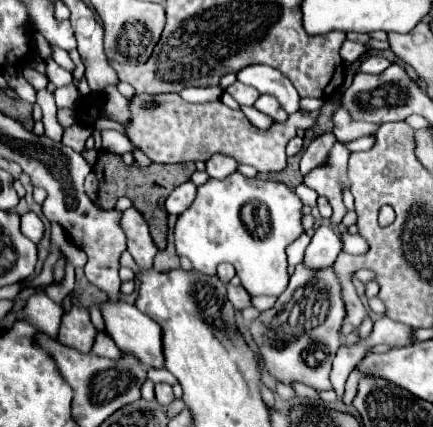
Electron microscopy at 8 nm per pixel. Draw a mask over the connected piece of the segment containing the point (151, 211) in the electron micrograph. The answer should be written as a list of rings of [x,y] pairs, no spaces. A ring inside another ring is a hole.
[[[101,150],[97,164],[93,166],[93,172],[99,178],[99,206],[105,210],[115,208],[115,202],[121,196],[129,196],[133,200],[133,206],[145,216],[145,220],[149,222],[151,228],[151,236],[157,244],[159,250],[163,250],[167,246],[167,210],[165,210],[165,198],[173,192],[173,188],[177,188],[179,184],[187,182],[191,178],[191,174],[195,172],[195,164],[149,164],[147,168],[141,168],[139,164],[125,164],[123,158],[119,154]],[[161,204],[161,208],[159,208]]]

